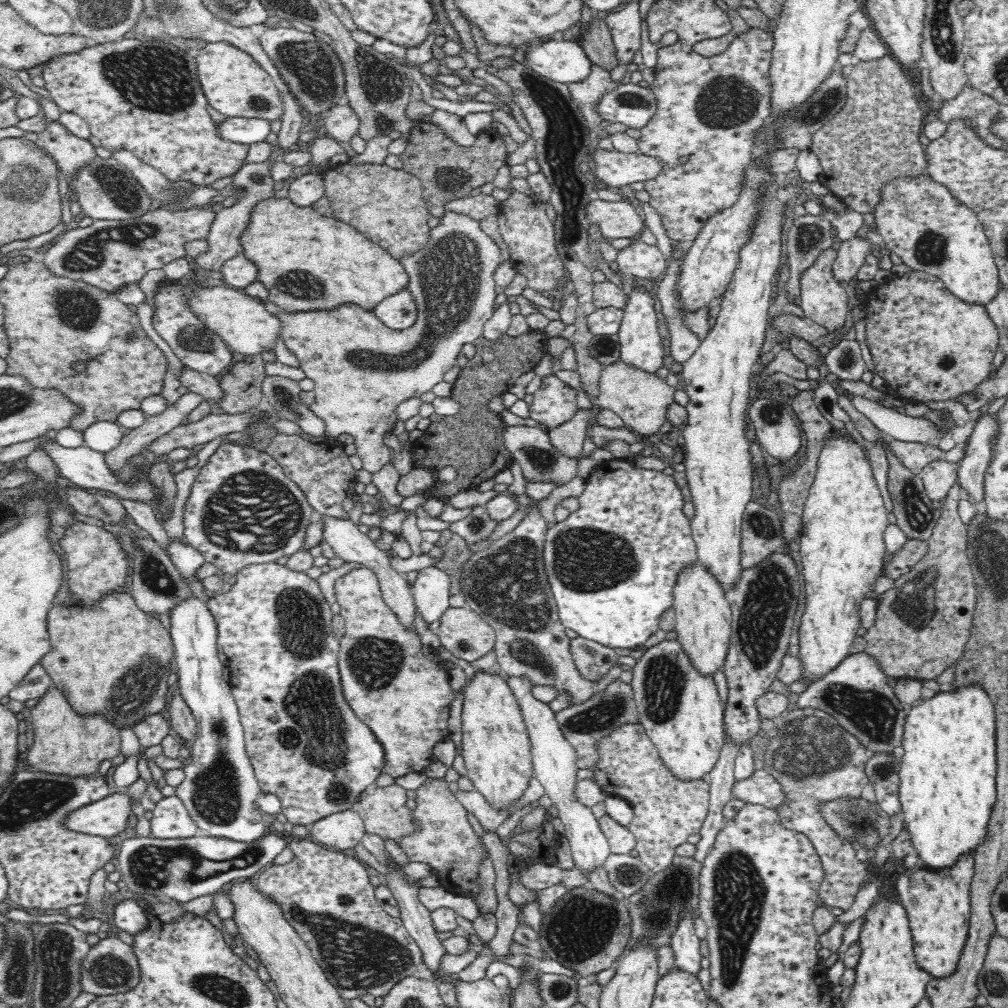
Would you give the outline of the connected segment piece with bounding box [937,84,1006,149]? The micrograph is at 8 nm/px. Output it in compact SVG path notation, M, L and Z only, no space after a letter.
M968 84L954 100L945 100L937 118L946 125L951 124L950 120L963 120L968 127L974 129L974 133L984 143L992 148L1004 149L1006 141L992 133L994 122L1002 118L999 105L996 100L984 96L982 92Z

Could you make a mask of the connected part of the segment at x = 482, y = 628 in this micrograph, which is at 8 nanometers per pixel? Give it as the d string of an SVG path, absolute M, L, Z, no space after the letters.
M448 608L436 631L441 645L456 658L469 663L482 658L495 646L496 633L474 610Z

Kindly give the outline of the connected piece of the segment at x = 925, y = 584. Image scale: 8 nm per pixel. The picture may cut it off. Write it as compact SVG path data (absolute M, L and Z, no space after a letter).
M954 483L942 500L942 512L930 538L928 550L912 570L894 581L894 586L877 599L876 623L868 628L865 652L880 662L879 667L895 679L916 679L920 682L937 679L946 668L956 663L965 650L971 634L971 623L976 608L976 586L968 561L967 524L961 519L957 506L960 500L959 485Z

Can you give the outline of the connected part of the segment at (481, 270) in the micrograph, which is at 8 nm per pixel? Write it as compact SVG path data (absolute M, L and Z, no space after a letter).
M445 212L440 223L430 229L430 236L428 242L415 253L403 256L399 261L403 264L407 275L409 276L409 283L407 284L410 293L414 295L416 307L418 307L418 314L416 322L410 328L404 330L394 330L384 325L373 311L364 309L356 304L348 303L338 305L336 308L326 310L300 311L288 312L281 310L277 317L282 323L281 338L284 340L286 347L296 355L300 362L300 369L306 373L306 377L314 381L313 388L315 394L315 402L309 407L310 410L319 416L325 424L325 436L334 436L338 438L340 434L351 434L355 438L355 455L359 458L359 464L364 470L368 472L376 472L380 470L385 464L392 462L392 449L384 444L384 434L390 433L393 424L397 421L396 407L408 398L419 397L424 392L432 390L438 382L442 382L444 374L456 365L456 358L462 352L462 346L466 343L474 343L477 338L482 337L482 328L486 321L494 314L495 298L497 296L496 283L493 277L494 271L498 265L504 260L501 257L501 250L499 246L483 231L480 223L473 220L464 214L457 214L456 212Z

